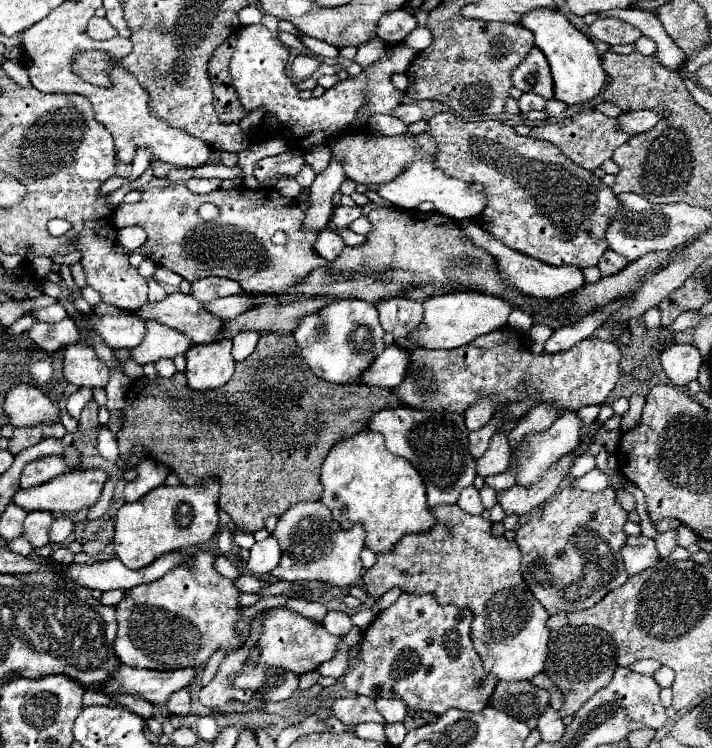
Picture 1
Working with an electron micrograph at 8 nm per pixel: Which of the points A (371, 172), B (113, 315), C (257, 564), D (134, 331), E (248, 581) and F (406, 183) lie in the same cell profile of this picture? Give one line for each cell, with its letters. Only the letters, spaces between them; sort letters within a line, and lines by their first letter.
A
B D
C
E
F

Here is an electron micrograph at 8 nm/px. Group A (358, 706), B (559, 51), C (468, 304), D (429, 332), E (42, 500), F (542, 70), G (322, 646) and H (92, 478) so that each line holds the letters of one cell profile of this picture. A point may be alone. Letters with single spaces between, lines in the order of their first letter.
A
B
C D
E H
F
G

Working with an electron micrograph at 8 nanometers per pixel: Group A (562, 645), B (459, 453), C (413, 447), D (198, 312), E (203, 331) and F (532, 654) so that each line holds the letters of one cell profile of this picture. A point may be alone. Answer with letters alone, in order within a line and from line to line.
A
B C
D E
F

